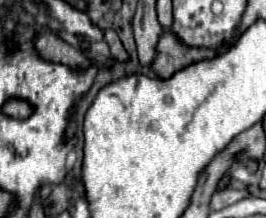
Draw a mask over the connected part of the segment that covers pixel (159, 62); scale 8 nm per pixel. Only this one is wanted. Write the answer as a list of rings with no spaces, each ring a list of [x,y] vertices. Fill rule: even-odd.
[[[166,31],[158,39],[156,57],[154,57],[150,69],[160,79],[168,79],[174,71],[186,67],[188,63],[210,59],[210,57],[214,57],[214,53],[216,53],[214,49],[194,49],[192,45],[182,45],[182,41],[178,41],[176,33]]]

